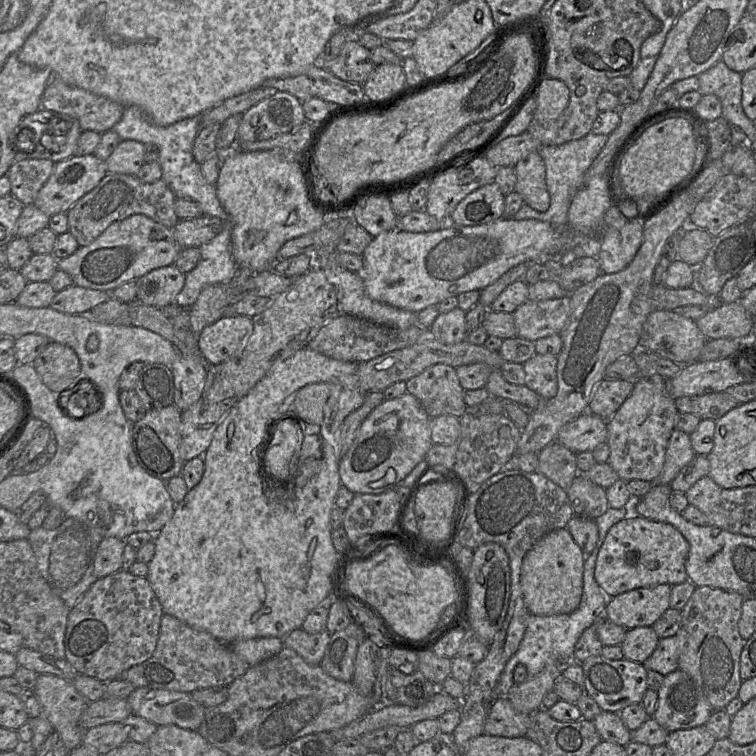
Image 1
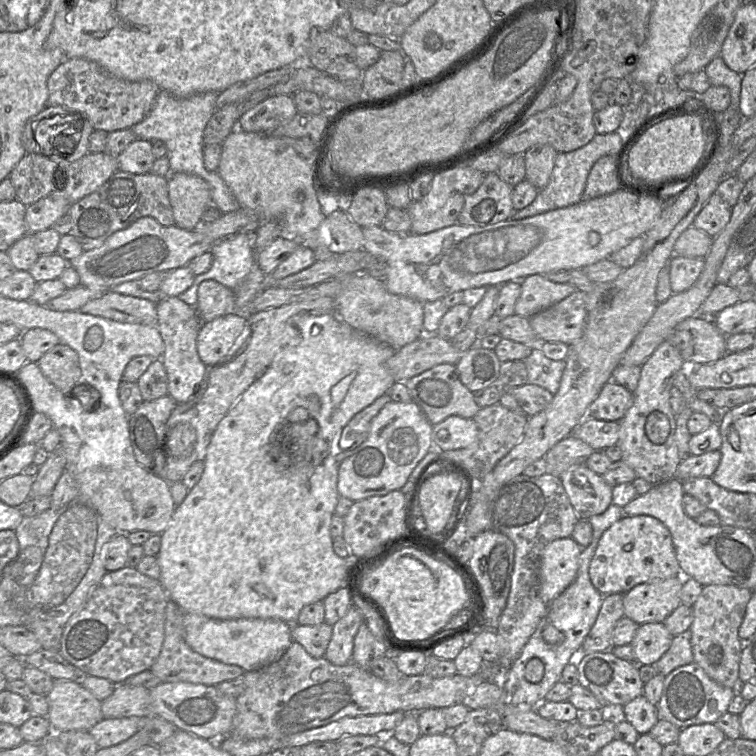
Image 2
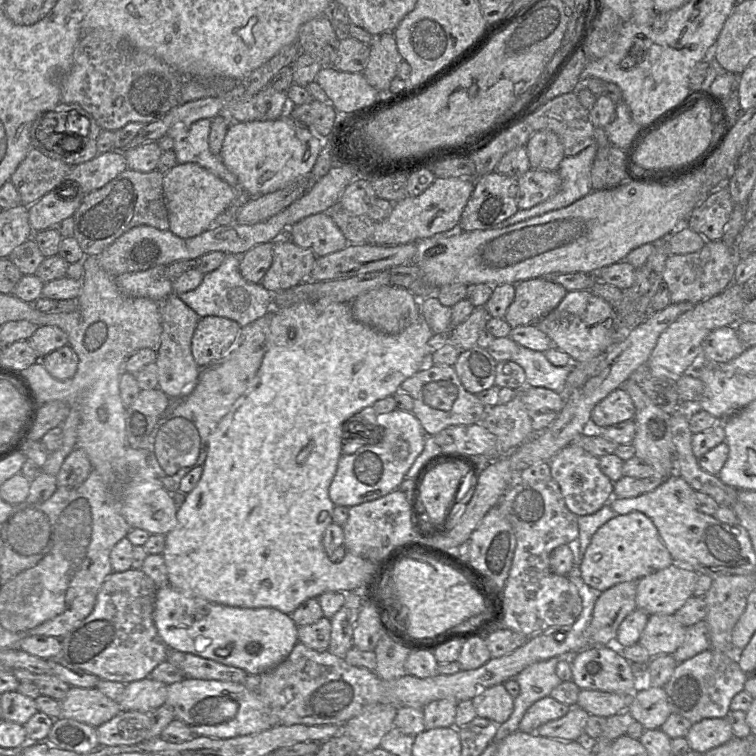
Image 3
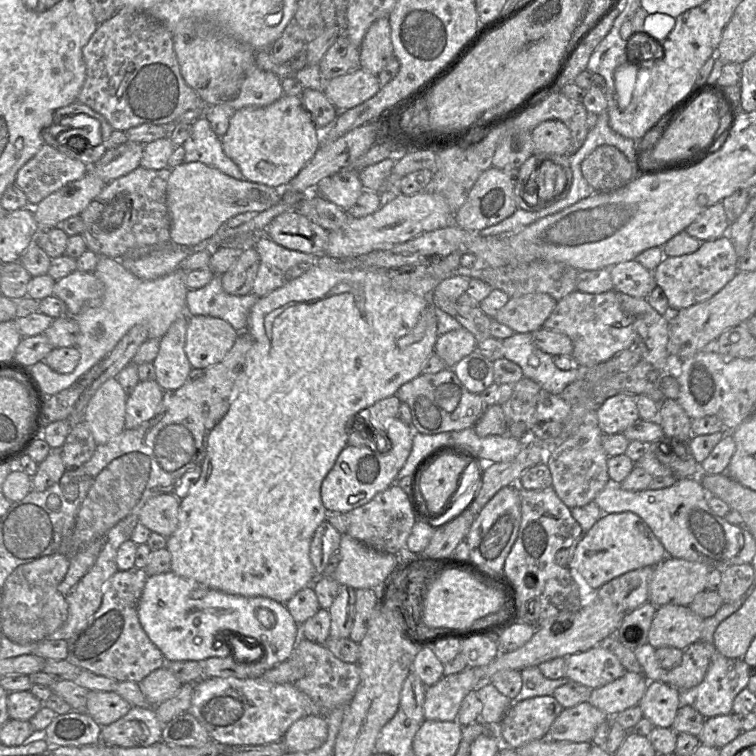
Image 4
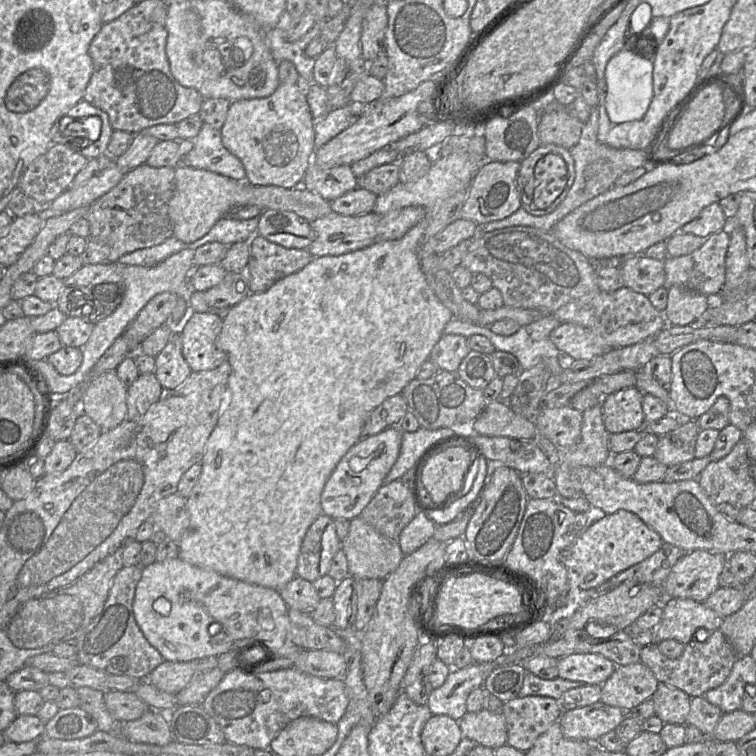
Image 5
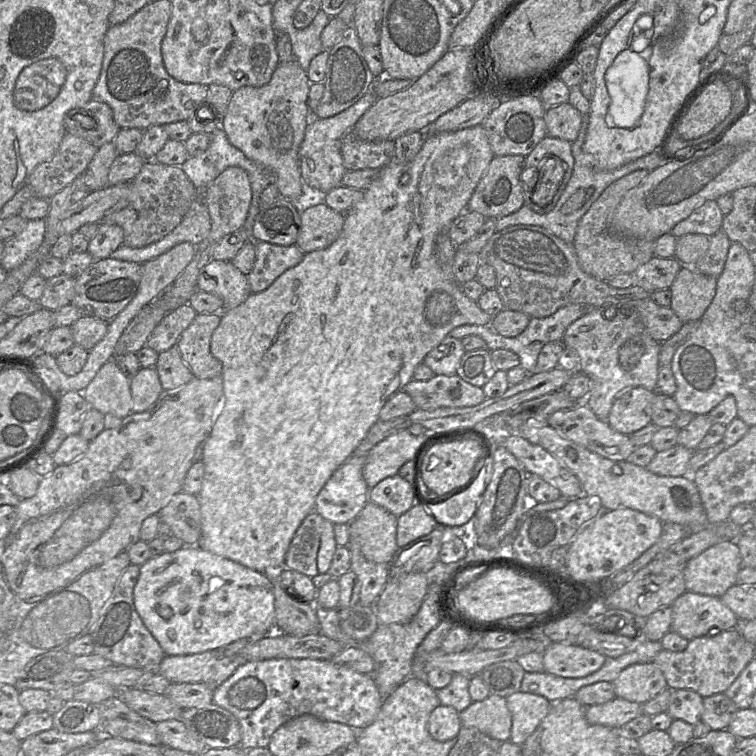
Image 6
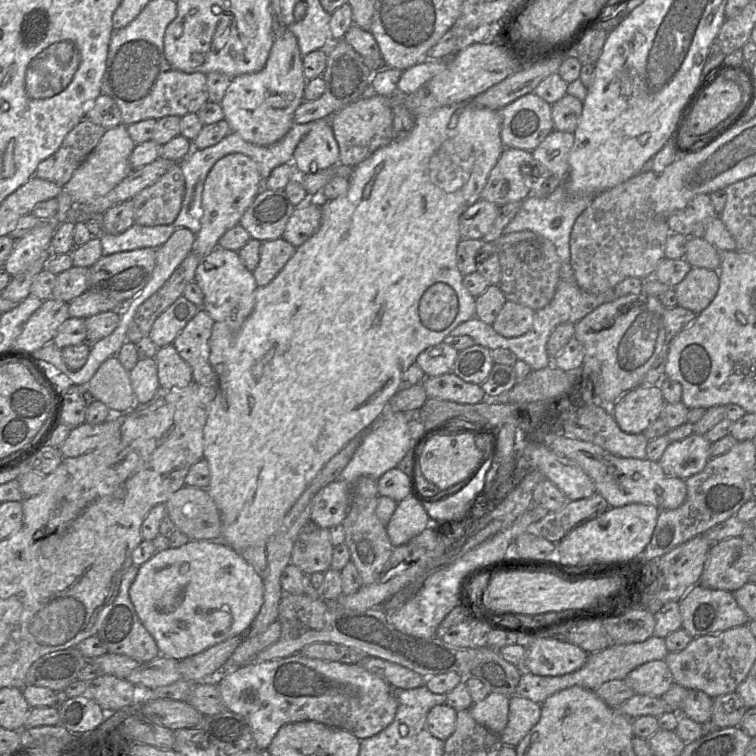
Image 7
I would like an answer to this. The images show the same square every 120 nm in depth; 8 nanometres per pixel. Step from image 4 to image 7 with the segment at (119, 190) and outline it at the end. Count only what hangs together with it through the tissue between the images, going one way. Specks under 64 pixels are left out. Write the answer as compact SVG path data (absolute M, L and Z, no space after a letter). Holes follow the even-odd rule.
M174 164L157 182L131 199L135 224L172 224L179 215L184 195L185 177L180 164Z

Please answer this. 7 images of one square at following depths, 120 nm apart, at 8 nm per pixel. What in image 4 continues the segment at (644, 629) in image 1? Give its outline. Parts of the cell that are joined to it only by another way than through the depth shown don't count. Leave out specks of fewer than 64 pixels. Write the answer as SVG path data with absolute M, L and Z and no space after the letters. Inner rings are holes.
M666 604L657 607L648 644L655 649L674 647L684 651L700 640L703 621L688 606Z

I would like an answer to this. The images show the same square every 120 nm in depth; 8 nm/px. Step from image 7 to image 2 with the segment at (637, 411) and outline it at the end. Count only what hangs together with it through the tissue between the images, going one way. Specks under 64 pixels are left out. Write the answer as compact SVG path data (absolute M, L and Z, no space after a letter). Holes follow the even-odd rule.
M610 380L588 407L587 417L605 421L620 421L632 404L633 393Z

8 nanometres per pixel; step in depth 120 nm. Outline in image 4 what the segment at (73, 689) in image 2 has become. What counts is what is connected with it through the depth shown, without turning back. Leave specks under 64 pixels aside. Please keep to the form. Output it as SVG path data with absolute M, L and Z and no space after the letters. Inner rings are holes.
M88 691L85 713L101 727L112 724L126 715L131 705L116 692Z

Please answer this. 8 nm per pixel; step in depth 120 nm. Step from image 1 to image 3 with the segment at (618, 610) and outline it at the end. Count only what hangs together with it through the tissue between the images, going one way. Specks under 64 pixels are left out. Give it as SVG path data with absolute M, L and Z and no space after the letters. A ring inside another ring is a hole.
M672 563L637 581L636 607L648 615L674 615L693 596L699 573Z

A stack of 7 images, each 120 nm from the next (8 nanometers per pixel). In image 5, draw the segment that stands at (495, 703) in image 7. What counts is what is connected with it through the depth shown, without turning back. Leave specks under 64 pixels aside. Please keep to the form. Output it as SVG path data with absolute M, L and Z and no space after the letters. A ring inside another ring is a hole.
M482 708L477 712L466 712L459 720L462 738L496 749L507 744L507 729L501 711Z

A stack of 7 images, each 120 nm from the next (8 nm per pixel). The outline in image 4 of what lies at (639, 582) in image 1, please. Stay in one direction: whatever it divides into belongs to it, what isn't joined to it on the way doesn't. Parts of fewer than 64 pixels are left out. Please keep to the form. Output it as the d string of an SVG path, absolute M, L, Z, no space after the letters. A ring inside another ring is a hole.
M602 513L602 517L584 533L573 548L569 568L575 580L579 577L590 590L598 590L606 582L626 572L645 566L655 566L666 557L668 555L665 547L637 514Z

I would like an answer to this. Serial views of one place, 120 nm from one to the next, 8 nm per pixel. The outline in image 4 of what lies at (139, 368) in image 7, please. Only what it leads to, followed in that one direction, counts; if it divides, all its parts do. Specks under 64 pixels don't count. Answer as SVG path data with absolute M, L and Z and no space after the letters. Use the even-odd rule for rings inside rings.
M154 380L140 381L127 397L125 429L135 429L149 421L161 406L164 390Z

